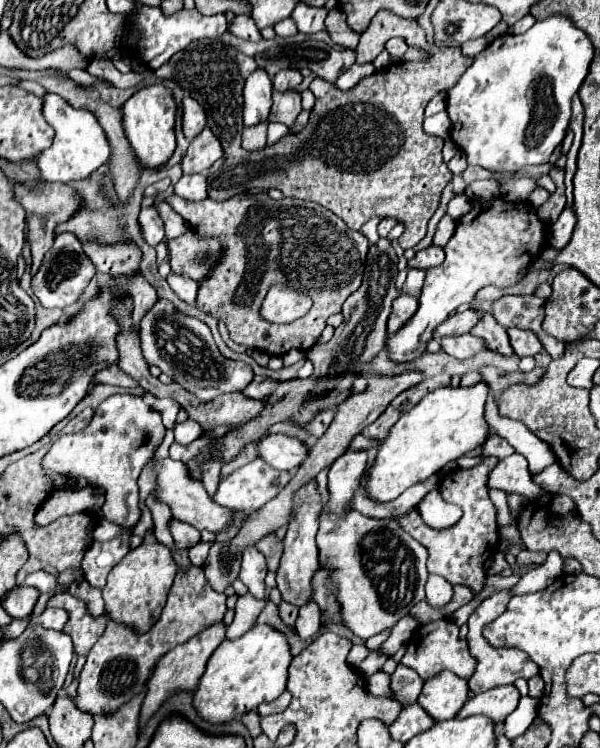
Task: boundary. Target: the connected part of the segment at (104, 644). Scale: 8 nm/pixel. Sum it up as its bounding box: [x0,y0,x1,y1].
[76,566,226,716]

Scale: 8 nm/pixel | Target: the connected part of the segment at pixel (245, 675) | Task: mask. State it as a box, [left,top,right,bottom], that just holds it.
[194,626,290,724]

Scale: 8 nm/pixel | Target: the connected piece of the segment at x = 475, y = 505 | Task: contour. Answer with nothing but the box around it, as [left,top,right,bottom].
[398,458,498,596]

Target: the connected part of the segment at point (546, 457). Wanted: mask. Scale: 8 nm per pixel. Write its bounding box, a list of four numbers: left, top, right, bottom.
[486,395,554,472]

